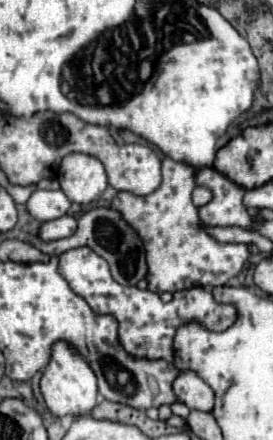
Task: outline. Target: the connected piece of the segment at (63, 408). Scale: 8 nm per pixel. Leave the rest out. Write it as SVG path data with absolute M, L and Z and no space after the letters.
M66 342L54 344L50 364L46 366L46 372L44 372L42 380L40 380L40 390L42 390L42 396L46 400L46 406L58 418L68 416L68 414L72 414L72 416L86 416L98 404L96 376L90 370L90 366L86 364L86 360L76 356L76 354L72 354L72 352L74 352L72 346L66 344Z

